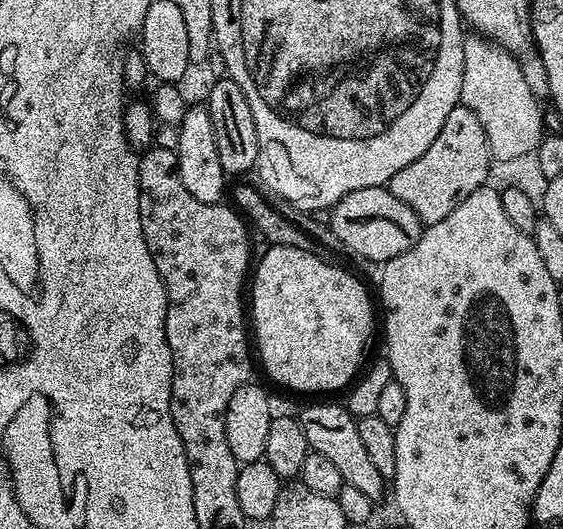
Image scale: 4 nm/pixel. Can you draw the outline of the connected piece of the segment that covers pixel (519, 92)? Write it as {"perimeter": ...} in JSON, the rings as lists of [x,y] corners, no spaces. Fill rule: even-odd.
{"perimeter":[[[480,34],[466,35],[461,103],[479,118],[494,161],[521,160],[528,152],[536,153],[543,139],[543,107],[537,98],[538,93],[527,86],[521,64],[509,51]]]}

